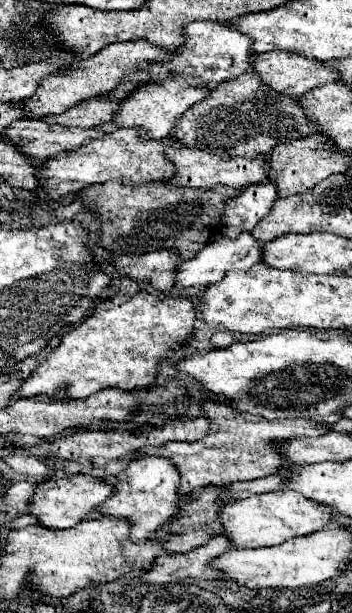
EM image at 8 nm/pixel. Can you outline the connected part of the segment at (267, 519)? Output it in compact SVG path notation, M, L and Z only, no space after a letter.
M271 491L253 495L247 499L233 501L221 507L219 535L229 539L233 549L257 549L257 547L273 547L291 537L315 533L331 523L331 511L315 501L305 499L295 491Z

